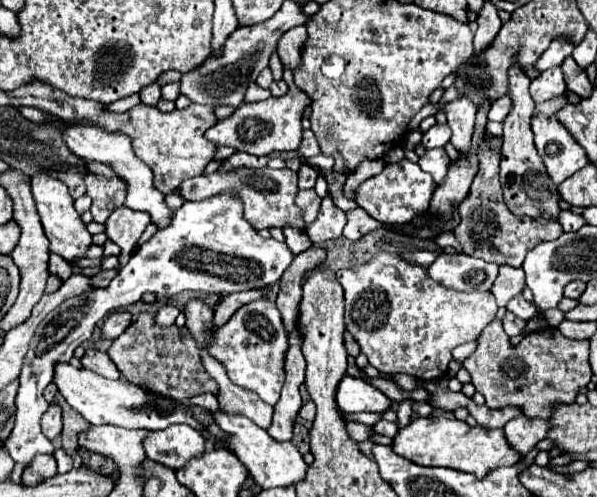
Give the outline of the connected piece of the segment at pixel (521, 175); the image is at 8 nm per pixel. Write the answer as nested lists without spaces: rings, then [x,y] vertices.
[[[516,64],[508,70],[508,88],[514,100],[514,108],[504,120],[504,136],[502,136],[502,162],[500,162],[500,184],[502,184],[502,194],[506,206],[512,210],[516,216],[530,216],[530,218],[540,218],[548,216],[550,220],[558,220],[560,212],[560,194],[558,186],[550,180],[544,162],[534,146],[534,134],[530,128],[530,118],[534,112],[534,100],[530,98],[528,86],[530,80],[526,72],[522,72]]]

